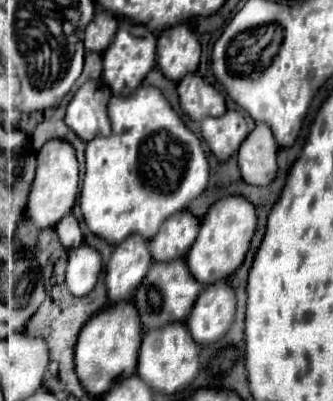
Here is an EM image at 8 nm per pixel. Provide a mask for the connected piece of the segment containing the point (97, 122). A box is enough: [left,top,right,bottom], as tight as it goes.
[65,81,111,143]

